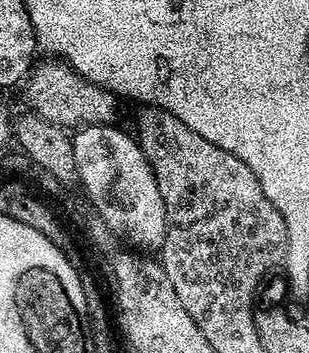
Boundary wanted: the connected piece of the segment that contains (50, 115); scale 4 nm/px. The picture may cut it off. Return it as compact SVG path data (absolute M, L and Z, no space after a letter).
M49 58L46 61L46 64L38 63L30 71L24 85L25 96L33 107L30 109L36 115L66 130L76 130L87 124L113 124L116 121L119 100L114 93L99 84L92 84L90 80L84 80L74 68L60 59Z

